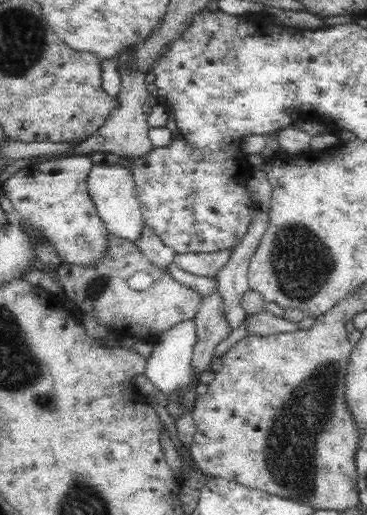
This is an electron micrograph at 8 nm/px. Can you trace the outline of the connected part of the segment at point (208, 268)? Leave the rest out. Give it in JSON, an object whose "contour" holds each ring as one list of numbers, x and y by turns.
{"contour":[[223,249,212,253,176,254,174,262,179,268,189,272,189,274,214,278,219,270,229,262,231,251,232,249]]}

